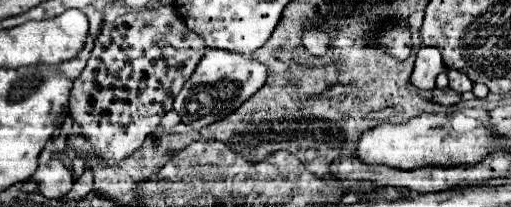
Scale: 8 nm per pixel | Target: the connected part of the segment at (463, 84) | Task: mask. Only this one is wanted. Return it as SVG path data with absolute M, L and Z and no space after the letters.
M448 68L448 80L450 80L450 88L454 88L456 92L466 92L472 88L472 80L456 68Z

